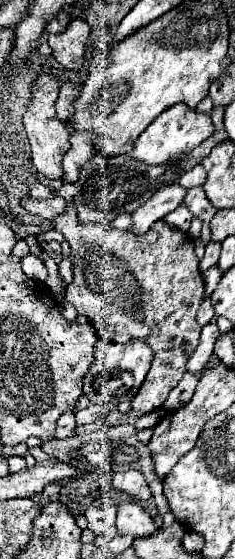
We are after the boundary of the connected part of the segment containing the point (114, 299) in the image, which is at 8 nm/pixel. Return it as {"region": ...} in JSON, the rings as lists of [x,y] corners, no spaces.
{"region":[[[69,202],[69,210],[65,210],[65,214],[61,214],[61,218],[55,218],[51,224],[57,232],[65,236],[71,246],[75,280],[67,286],[65,300],[69,300],[79,314],[87,316],[87,320],[95,326],[99,334],[105,330],[113,342],[131,342],[141,338],[153,348],[155,360],[131,404],[137,412],[151,412],[163,406],[167,394],[179,384],[179,380],[187,372],[185,364],[195,352],[201,336],[201,326],[195,322],[195,314],[203,300],[205,282],[199,270],[199,260],[195,256],[191,236],[169,226],[165,220],[157,220],[149,228],[149,232],[141,236],[127,230],[111,228],[109,224],[79,224],[73,202]]]}

